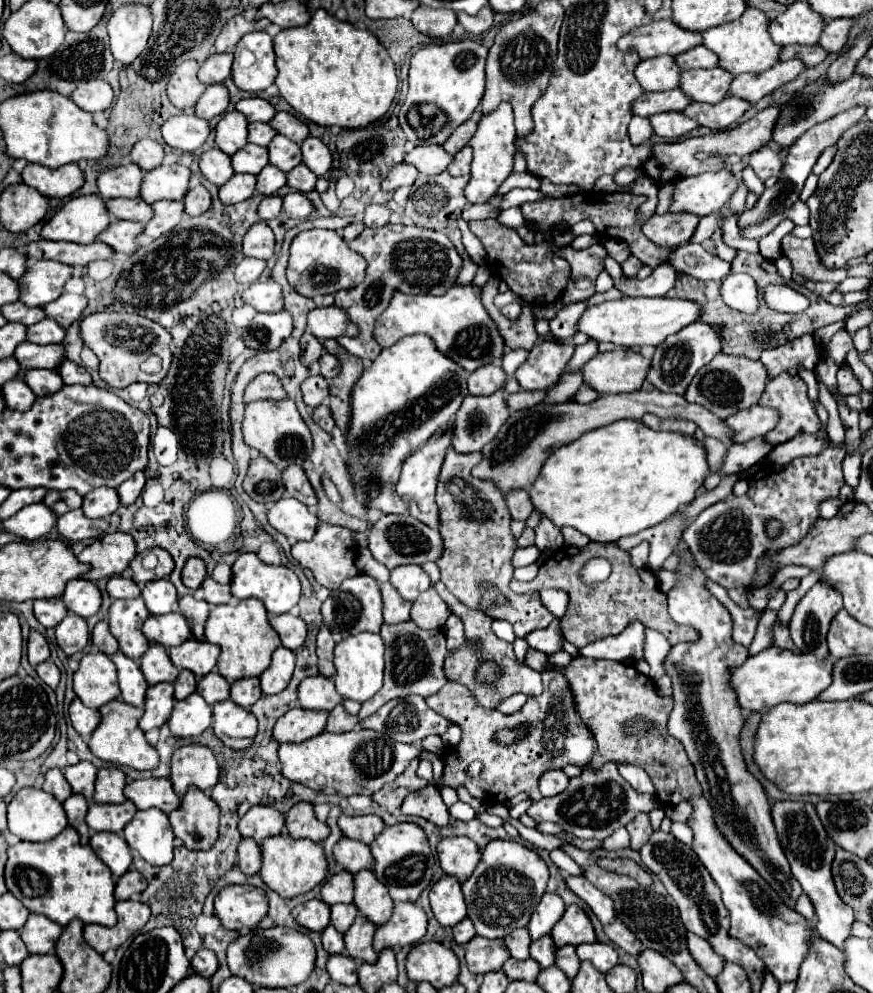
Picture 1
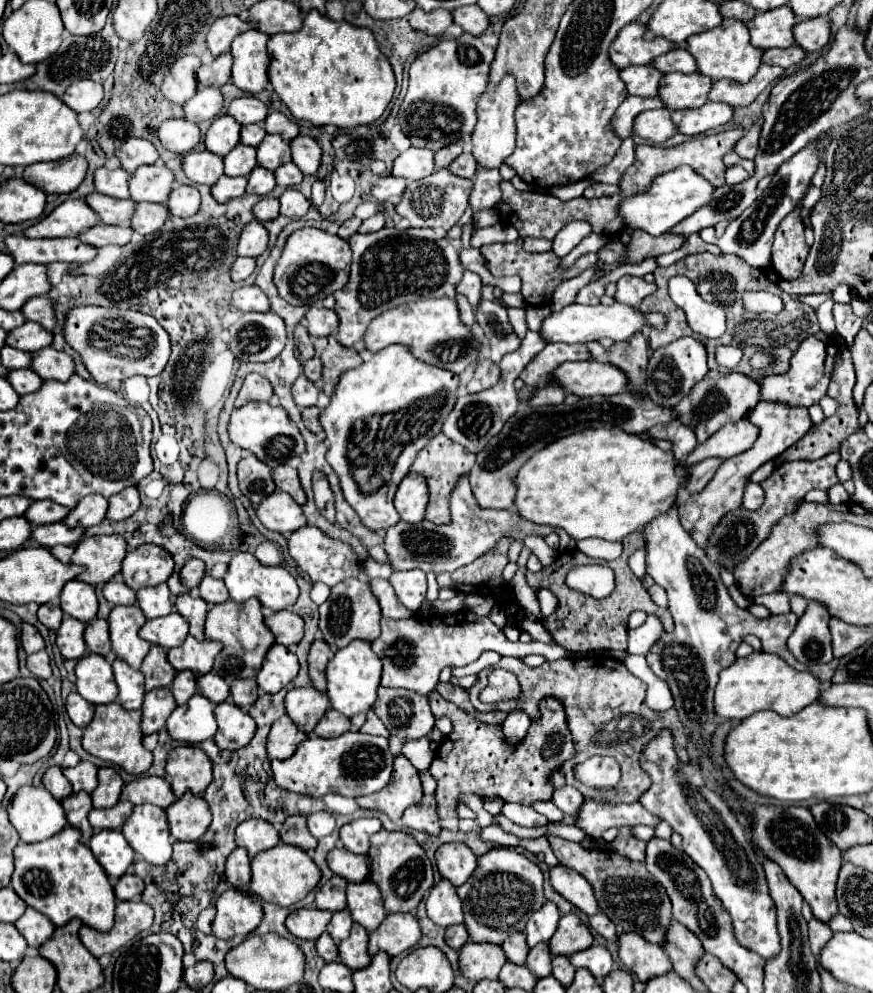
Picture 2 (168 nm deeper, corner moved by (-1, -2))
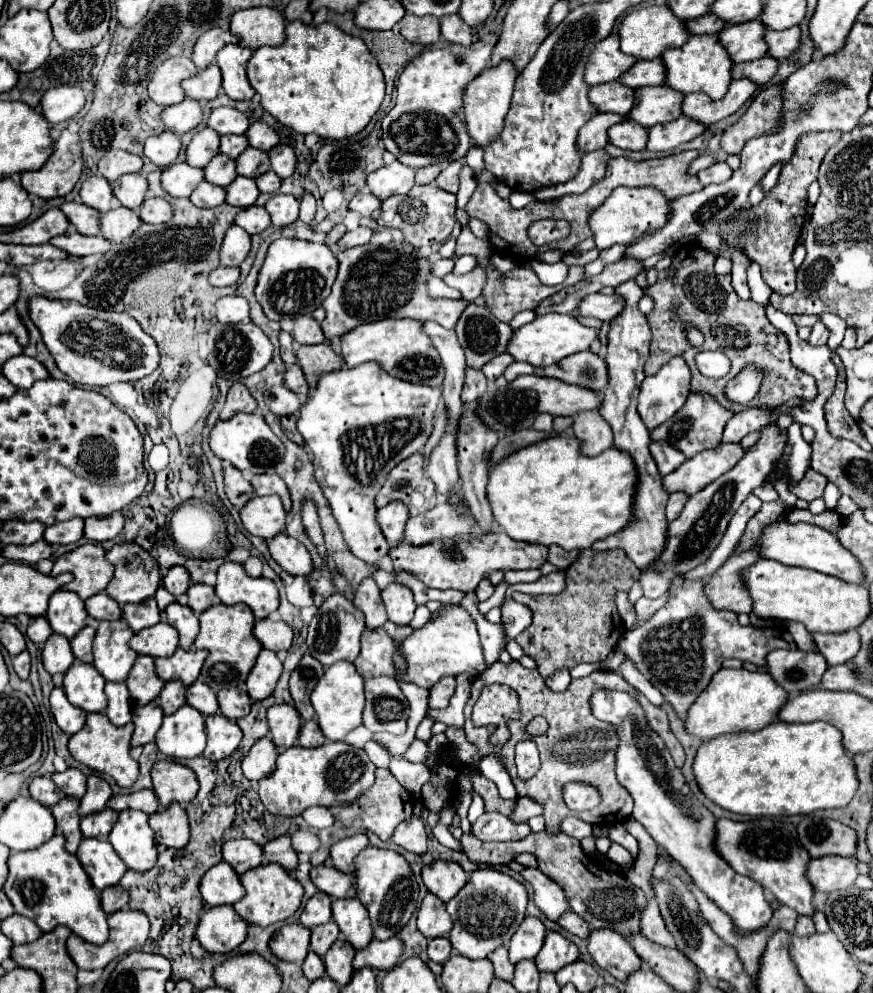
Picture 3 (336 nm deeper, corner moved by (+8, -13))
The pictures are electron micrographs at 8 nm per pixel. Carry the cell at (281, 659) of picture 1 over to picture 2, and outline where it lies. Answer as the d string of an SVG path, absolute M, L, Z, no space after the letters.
M274 643L266 653L260 673L256 675L256 683L264 693L278 693L286 687L298 673L300 665L294 653L290 653L284 645Z

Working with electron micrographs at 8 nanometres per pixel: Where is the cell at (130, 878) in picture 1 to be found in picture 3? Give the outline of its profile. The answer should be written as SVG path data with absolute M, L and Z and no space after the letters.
M119 884L101 890L101 906L103 906L105 914L113 914L117 910L127 908L127 902L129 902L129 896Z

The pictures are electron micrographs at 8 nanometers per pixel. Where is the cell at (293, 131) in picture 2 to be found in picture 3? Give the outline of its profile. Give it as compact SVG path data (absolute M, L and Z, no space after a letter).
M253 122L253 124L247 128L245 136L247 136L247 140L249 140L249 144L251 144L253 148L259 148L259 150L263 150L263 152L269 152L275 144L279 144L277 132L275 132L271 126L263 124L263 122Z

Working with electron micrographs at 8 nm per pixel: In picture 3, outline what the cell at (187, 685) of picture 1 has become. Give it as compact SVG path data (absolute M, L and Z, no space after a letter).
M179 680L167 682L159 694L159 704L165 714L173 714L179 706L185 704L185 686Z

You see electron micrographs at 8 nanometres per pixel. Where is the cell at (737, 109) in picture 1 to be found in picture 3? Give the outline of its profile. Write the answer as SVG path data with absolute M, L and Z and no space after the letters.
M679 116L673 122L651 126L645 148L653 152L669 152L679 144L693 140L703 130L705 130L703 124L695 124L695 120L687 120L687 116Z

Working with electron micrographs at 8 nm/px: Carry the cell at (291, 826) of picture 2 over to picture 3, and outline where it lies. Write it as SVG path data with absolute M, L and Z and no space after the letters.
M279 836L263 846L263 854L267 862L283 866L287 872L293 872L297 868L297 852L291 846L291 836Z

